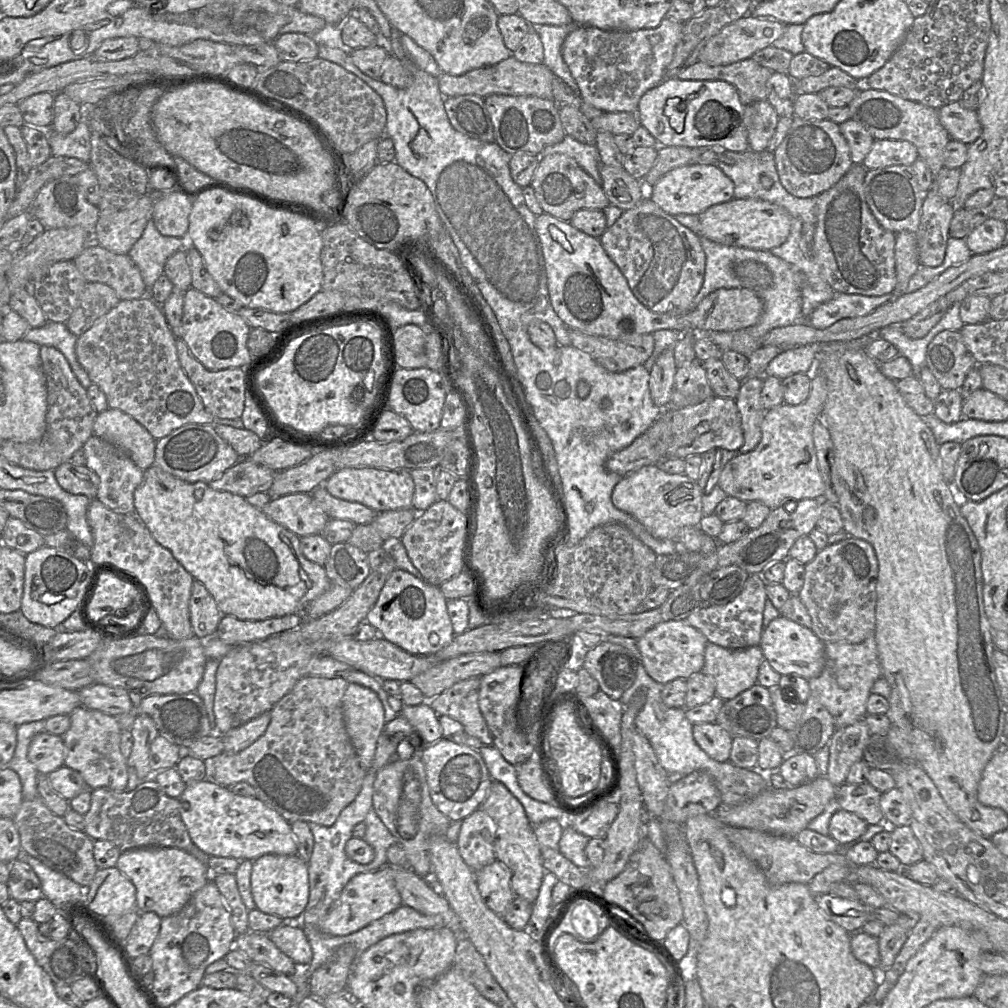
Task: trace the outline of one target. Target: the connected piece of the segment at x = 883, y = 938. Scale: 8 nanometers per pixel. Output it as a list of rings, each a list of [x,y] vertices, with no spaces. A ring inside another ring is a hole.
[[[900,914],[895,924],[884,927],[878,937],[882,972],[893,964],[916,922],[917,918]]]

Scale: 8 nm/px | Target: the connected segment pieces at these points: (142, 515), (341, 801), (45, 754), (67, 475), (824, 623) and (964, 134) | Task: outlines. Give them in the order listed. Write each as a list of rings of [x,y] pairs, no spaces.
[[[153,464],[147,470],[144,470],[143,480],[134,492],[134,506],[137,516],[148,528],[153,538],[172,553],[174,558],[192,575],[194,580],[201,582],[206,587],[222,615],[234,616],[240,620],[259,621],[290,614],[300,614],[303,613],[310,601],[324,593],[331,585],[331,580],[328,578],[324,567],[311,562],[302,554],[300,537],[271,520],[261,509],[249,504],[246,498],[242,496],[214,490],[205,482],[186,482]]]
[[[302,677],[292,690],[274,705],[270,723],[262,736],[238,753],[222,753],[212,757],[214,783],[225,787],[238,782],[250,784],[259,800],[290,823],[302,820],[327,827],[333,825],[340,812],[359,793],[367,773],[360,765],[343,720],[342,697],[347,685],[348,682],[343,677]]]
[[[46,731],[38,733],[28,747],[28,759],[38,773],[50,774],[64,765],[66,747],[62,736]]]
[[[68,461],[59,465],[54,473],[57,482],[65,491],[85,495],[90,499],[96,498],[100,478],[86,465],[77,466]]]
[[[848,537],[828,544],[804,565],[804,582],[797,593],[811,617],[811,630],[824,643],[856,644],[875,630],[878,562],[872,546]]]
[[[953,102],[938,110],[941,125],[946,129],[952,140],[966,145],[972,144],[982,134],[982,126],[976,110],[963,107]]]

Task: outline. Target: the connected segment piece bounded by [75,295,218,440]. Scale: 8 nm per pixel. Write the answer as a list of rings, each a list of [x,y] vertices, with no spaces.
[[[149,295],[139,299],[120,300],[93,326],[78,336],[76,355],[88,373],[92,383],[104,392],[109,408],[119,409],[137,420],[149,433],[159,440],[186,424],[213,424],[214,417],[204,407],[192,382],[187,377],[178,359],[176,337],[164,316],[162,307]]]

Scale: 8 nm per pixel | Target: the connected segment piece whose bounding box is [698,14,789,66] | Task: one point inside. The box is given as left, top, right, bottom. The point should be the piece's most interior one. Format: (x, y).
(739, 40)

